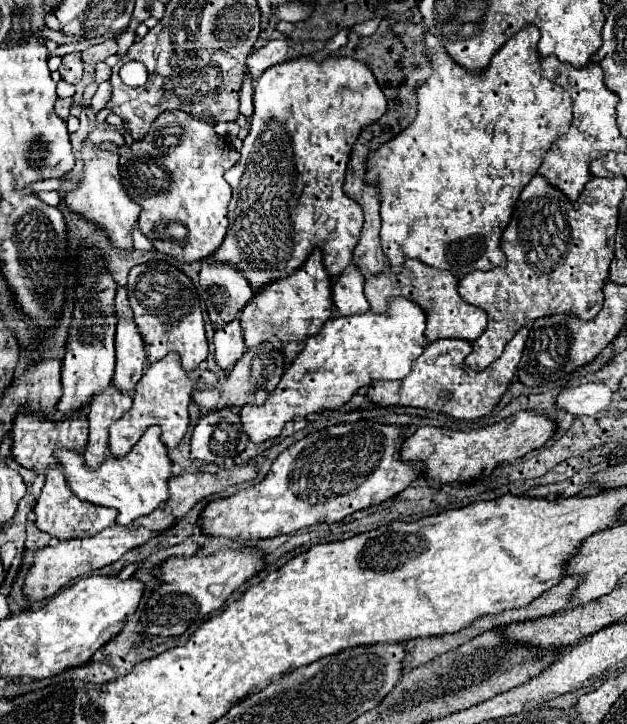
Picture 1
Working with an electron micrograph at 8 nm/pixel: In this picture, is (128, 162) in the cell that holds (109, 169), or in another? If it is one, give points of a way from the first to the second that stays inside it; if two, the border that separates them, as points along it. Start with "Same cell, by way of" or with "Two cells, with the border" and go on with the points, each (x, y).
Two cells, with the border (117, 153), (119, 154), (121, 183), (126, 187), (129, 195), (142, 207), (137, 227)

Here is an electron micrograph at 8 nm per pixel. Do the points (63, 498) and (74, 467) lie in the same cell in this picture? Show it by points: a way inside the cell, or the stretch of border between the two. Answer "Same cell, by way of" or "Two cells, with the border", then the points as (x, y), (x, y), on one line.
Two cells, with the border (60, 466), (66, 477), (67, 485), (69, 485), (70, 490), (75, 495), (79, 496), (81, 501), (100, 505), (101, 507), (113, 508), (117, 511)

